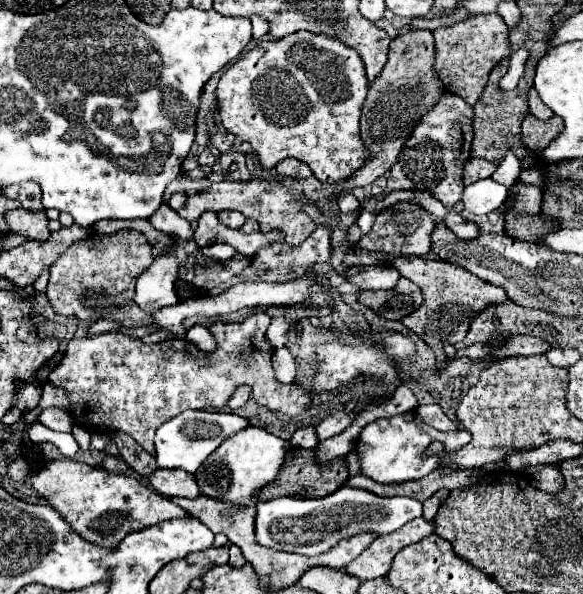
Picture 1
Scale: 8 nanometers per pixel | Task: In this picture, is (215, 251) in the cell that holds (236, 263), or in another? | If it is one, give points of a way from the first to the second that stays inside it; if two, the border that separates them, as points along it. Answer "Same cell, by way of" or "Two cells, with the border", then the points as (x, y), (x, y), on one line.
Two cells, with the border (216, 263), (217, 260), (229, 259), (234, 254), (234, 251)

